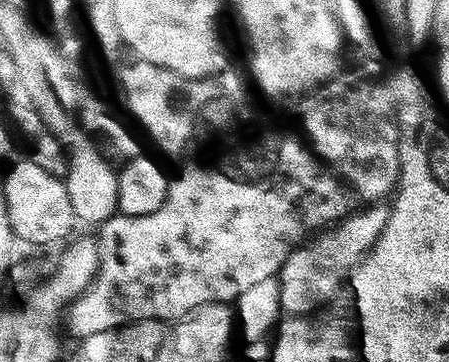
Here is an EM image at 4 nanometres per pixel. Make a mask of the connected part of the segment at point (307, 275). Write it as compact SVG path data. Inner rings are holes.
M374 204L358 210L340 222L312 235L294 248L277 275L282 311L289 316L313 316L326 305L325 301L346 285L347 279L379 240L389 219L389 206Z

